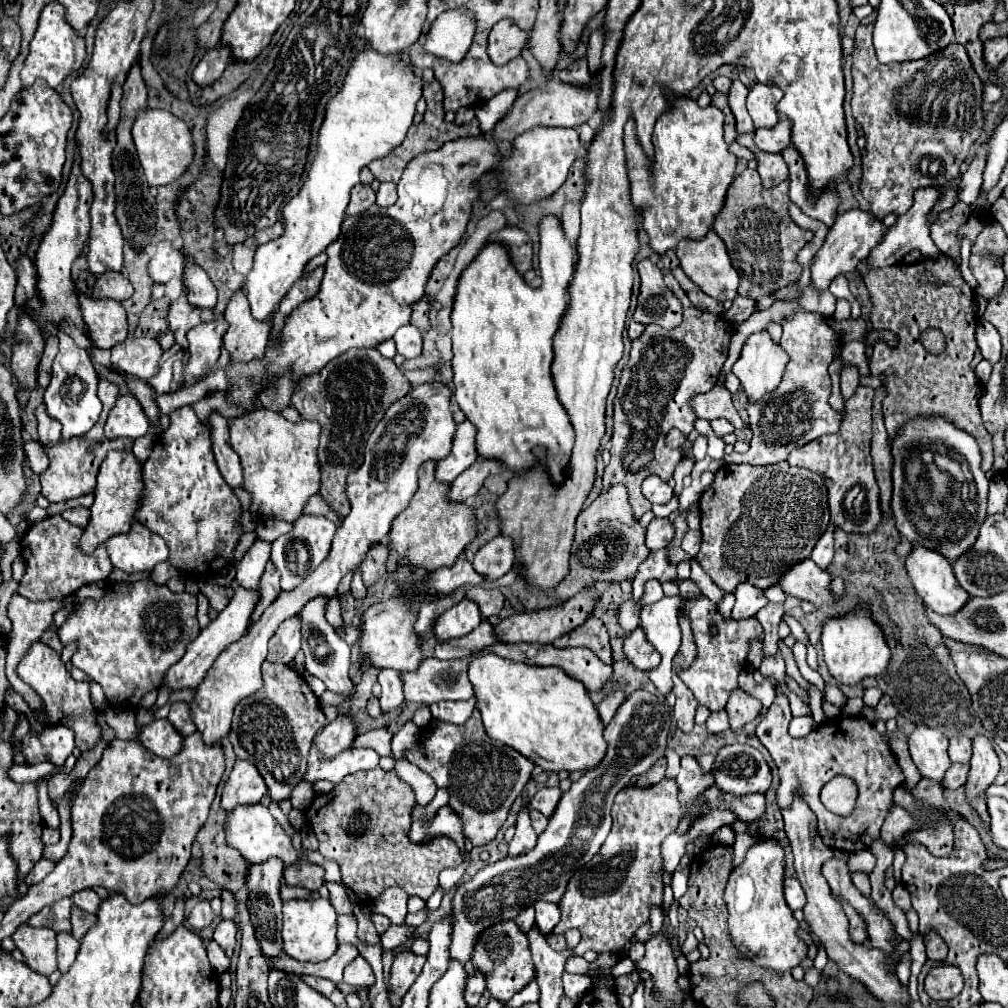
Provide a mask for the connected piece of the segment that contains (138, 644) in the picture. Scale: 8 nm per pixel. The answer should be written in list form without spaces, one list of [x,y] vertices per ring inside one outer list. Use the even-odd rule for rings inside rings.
[[[110,582],[102,600],[86,598],[58,628],[62,644],[76,644],[72,666],[80,668],[92,682],[98,682],[114,708],[138,706],[142,696],[162,684],[168,668],[186,652],[190,640],[200,634],[196,620],[196,596],[174,594],[164,584]]]

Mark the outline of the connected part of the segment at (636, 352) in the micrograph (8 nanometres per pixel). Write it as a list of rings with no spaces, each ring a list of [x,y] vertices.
[[[668,272],[664,276],[666,286],[682,302],[684,318],[678,328],[664,330],[658,326],[646,326],[644,334],[632,342],[630,360],[626,362],[614,398],[614,434],[612,434],[612,458],[604,470],[602,494],[614,484],[624,484],[628,488],[628,504],[634,518],[646,514],[652,504],[642,496],[640,484],[646,476],[656,474],[662,480],[670,480],[676,464],[684,458],[684,448],[670,448],[666,444],[666,434],[670,428],[678,428],[684,436],[694,430],[698,416],[692,408],[692,398],[708,392],[720,376],[720,370],[728,356],[728,342],[734,326],[722,316],[698,310],[688,296],[682,292],[680,284]]]

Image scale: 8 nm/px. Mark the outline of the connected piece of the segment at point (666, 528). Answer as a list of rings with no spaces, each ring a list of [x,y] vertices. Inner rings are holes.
[[[654,518],[646,530],[646,546],[648,550],[660,550],[670,544],[674,536],[674,524],[670,518]]]

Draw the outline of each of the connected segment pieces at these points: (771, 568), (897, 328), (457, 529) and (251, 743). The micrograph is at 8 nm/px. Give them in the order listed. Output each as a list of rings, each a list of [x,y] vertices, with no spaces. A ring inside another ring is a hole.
[[[788,462],[770,466],[726,464],[716,472],[712,488],[702,494],[698,506],[702,510],[702,548],[696,560],[724,592],[734,592],[740,582],[750,582],[762,590],[774,586],[782,572],[786,572],[790,566],[790,554],[792,564],[810,558],[812,548],[830,524],[828,490],[824,478],[806,468],[794,468]]]
[[[940,256],[938,260],[920,260],[916,264],[898,264],[894,268],[882,268],[882,272],[866,272],[866,286],[872,296],[872,312],[870,312],[870,322],[872,328],[878,332],[892,332],[898,336],[898,344],[890,346],[886,340],[876,340],[874,344],[874,354],[872,354],[872,364],[870,370],[874,376],[882,376],[882,388],[886,390],[886,398],[882,402],[882,412],[884,412],[884,422],[888,430],[888,442],[894,442],[904,428],[904,422],[910,422],[914,418],[930,418],[930,416],[942,416],[944,420],[952,422],[956,428],[962,428],[966,434],[974,436],[980,452],[982,452],[982,470],[988,472],[994,462],[992,454],[992,440],[990,434],[986,432],[982,420],[980,420],[980,410],[978,410],[978,400],[982,396],[982,382],[978,380],[974,368],[970,366],[974,352],[978,348],[974,330],[976,330],[976,316],[972,314],[972,304],[974,304],[974,294],[970,286],[964,282],[962,274],[956,270],[954,262],[948,256]],[[926,328],[940,328],[946,336],[946,350],[938,356],[932,356],[924,350],[920,344],[920,332]]]
[[[428,460],[426,464],[422,464],[420,468],[420,488],[414,494],[414,498],[410,500],[408,508],[404,512],[400,512],[392,524],[392,530],[388,534],[388,546],[394,548],[398,552],[398,562],[404,564],[412,564],[414,568],[426,568],[426,570],[436,570],[440,566],[452,566],[456,562],[456,558],[462,554],[462,550],[476,538],[478,534],[478,518],[476,518],[476,510],[464,502],[450,502],[448,500],[448,492],[450,492],[450,484],[446,482],[438,482],[436,476],[436,462]]]
[[[264,662],[262,678],[264,686],[254,696],[248,696],[246,700],[236,704],[228,738],[234,746],[236,756],[240,760],[250,760],[258,768],[272,800],[282,802],[290,800],[292,790],[298,786],[298,782],[302,782],[308,770],[306,762],[312,738],[326,726],[326,716],[306,680],[292,666]],[[276,722],[290,724],[290,742],[280,740],[282,734],[276,734]]]

